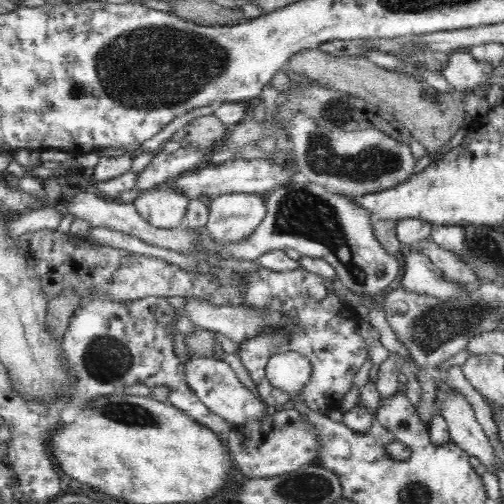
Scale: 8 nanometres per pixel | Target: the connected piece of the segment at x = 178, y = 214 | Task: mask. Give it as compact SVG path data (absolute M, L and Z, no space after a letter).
M171 181L142 191L133 201L139 215L156 228L178 228L186 216L189 198L170 183Z

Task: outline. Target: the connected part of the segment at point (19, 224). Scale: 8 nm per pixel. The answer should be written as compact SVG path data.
M44 206L14 218L7 228L7 234L12 238L22 236L25 232L42 230L44 228L56 229L62 220L63 214L58 206Z

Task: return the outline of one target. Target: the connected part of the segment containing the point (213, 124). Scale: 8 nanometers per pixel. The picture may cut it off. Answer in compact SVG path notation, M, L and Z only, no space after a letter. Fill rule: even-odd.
M212 113L190 120L171 138L182 147L210 149L214 142L218 142L226 134L226 129L227 126L222 123L222 119Z

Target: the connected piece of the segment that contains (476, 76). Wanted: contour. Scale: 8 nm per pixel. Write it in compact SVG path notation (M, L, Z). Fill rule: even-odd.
M467 49L451 52L441 73L456 91L468 92L483 85L494 69L487 62L477 62Z

